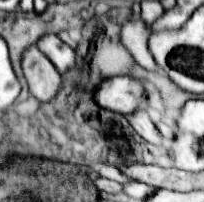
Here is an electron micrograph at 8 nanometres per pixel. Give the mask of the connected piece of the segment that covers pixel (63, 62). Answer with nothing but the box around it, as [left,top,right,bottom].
[38,35,76,75]

